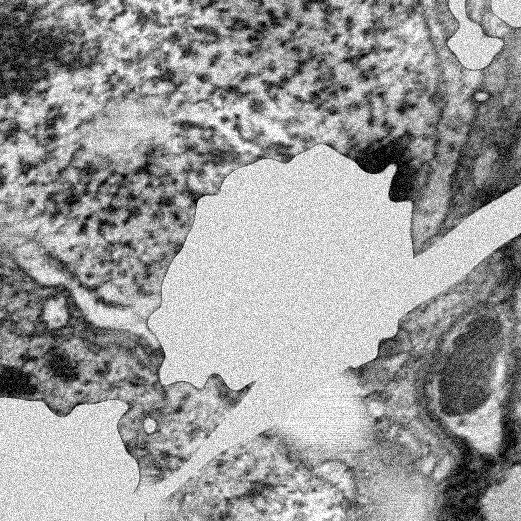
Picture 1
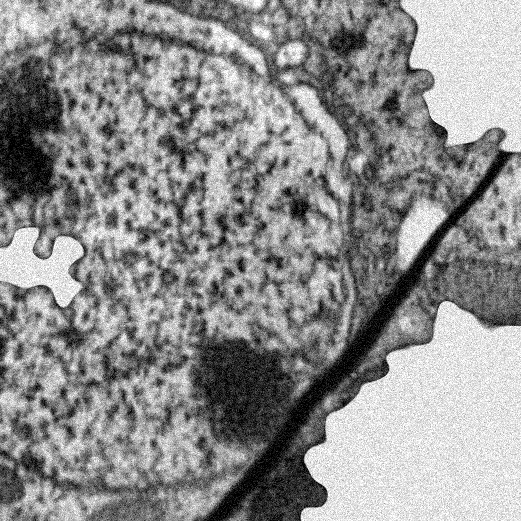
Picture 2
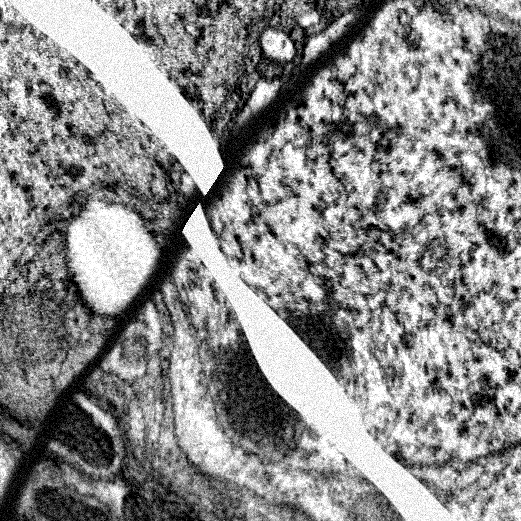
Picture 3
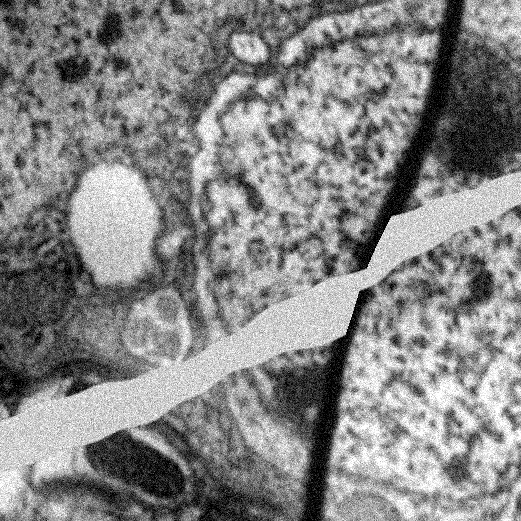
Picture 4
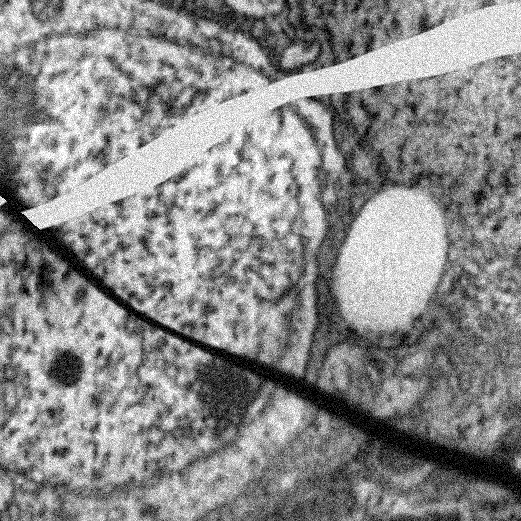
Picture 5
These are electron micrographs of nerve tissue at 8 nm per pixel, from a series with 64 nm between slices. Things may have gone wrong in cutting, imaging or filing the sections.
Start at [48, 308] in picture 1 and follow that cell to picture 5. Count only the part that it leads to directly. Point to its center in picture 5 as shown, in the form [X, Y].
[297, 55]

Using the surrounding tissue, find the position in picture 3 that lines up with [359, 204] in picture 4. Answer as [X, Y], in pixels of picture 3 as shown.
[317, 195]

